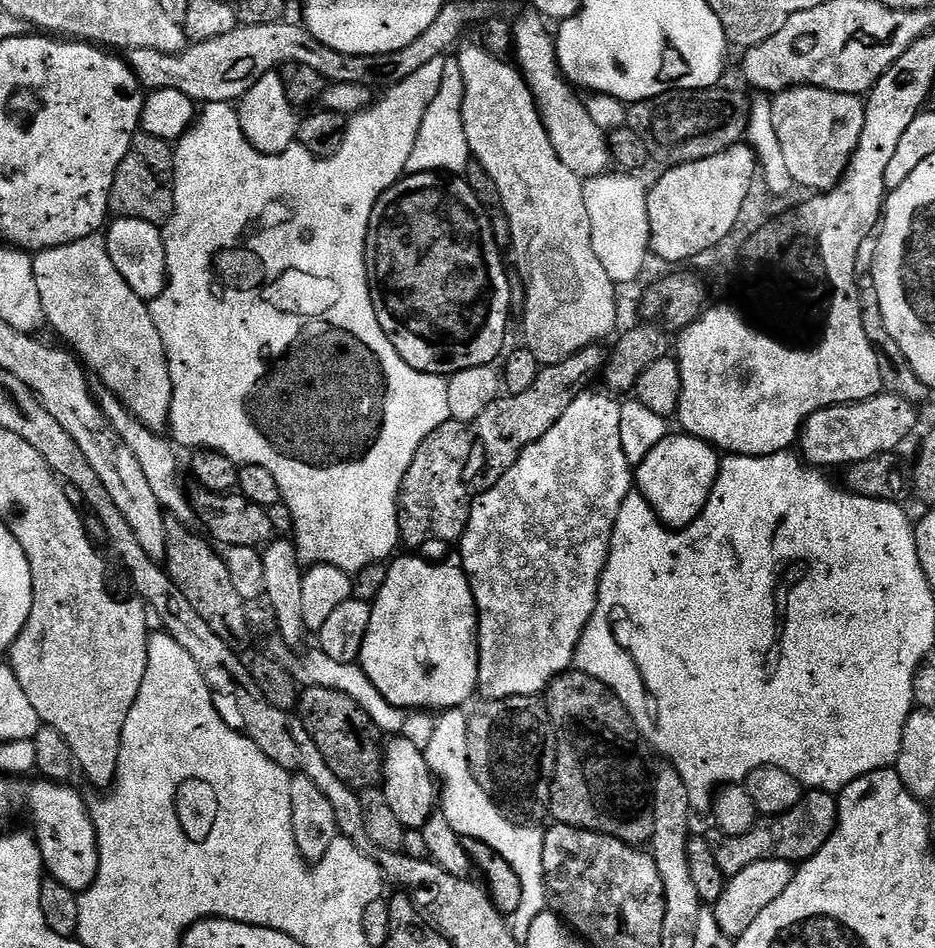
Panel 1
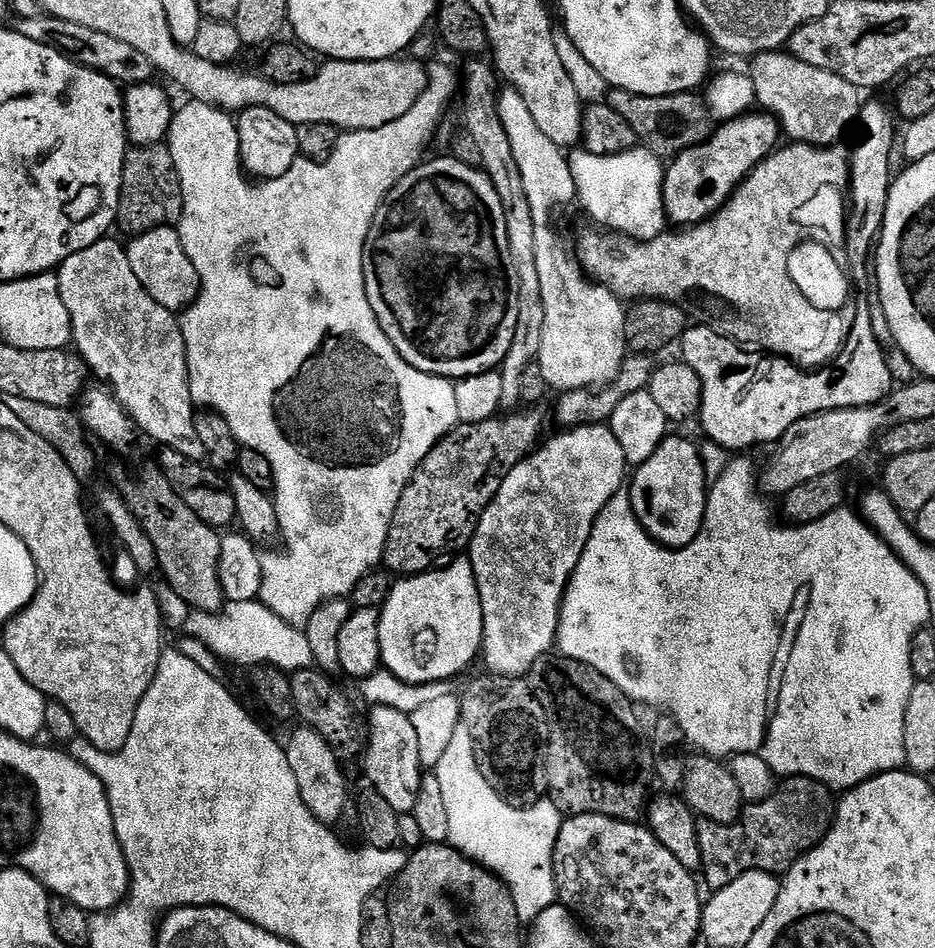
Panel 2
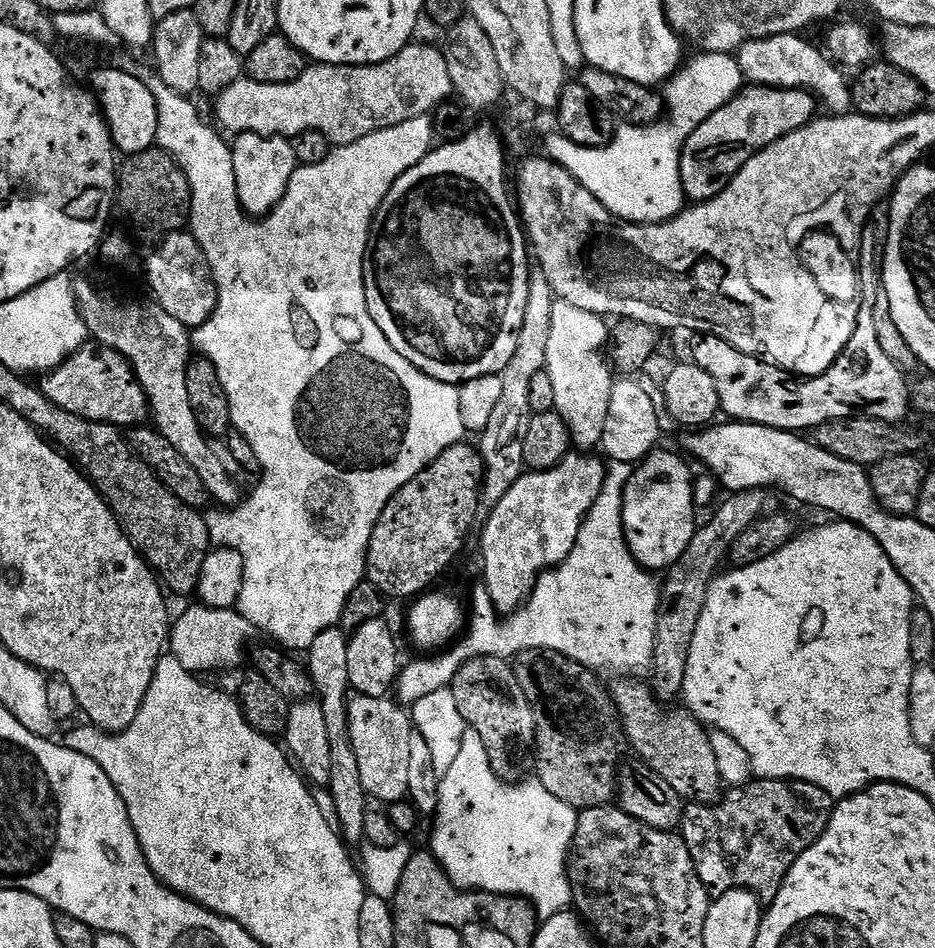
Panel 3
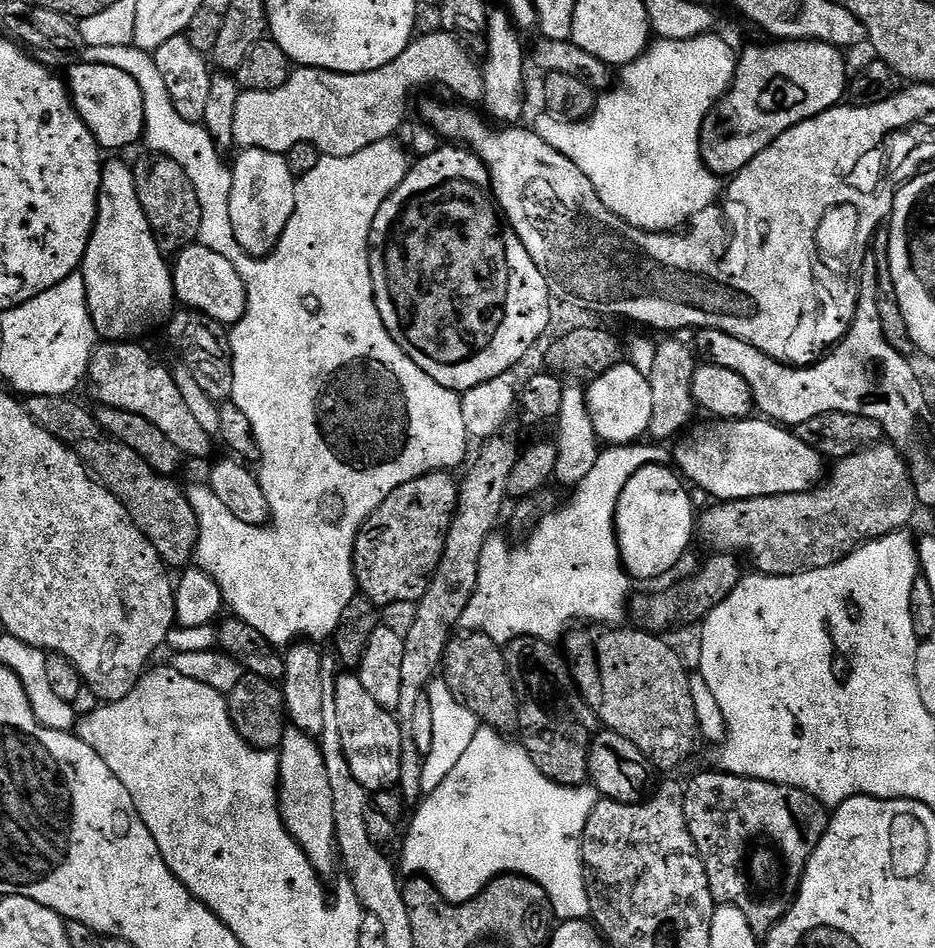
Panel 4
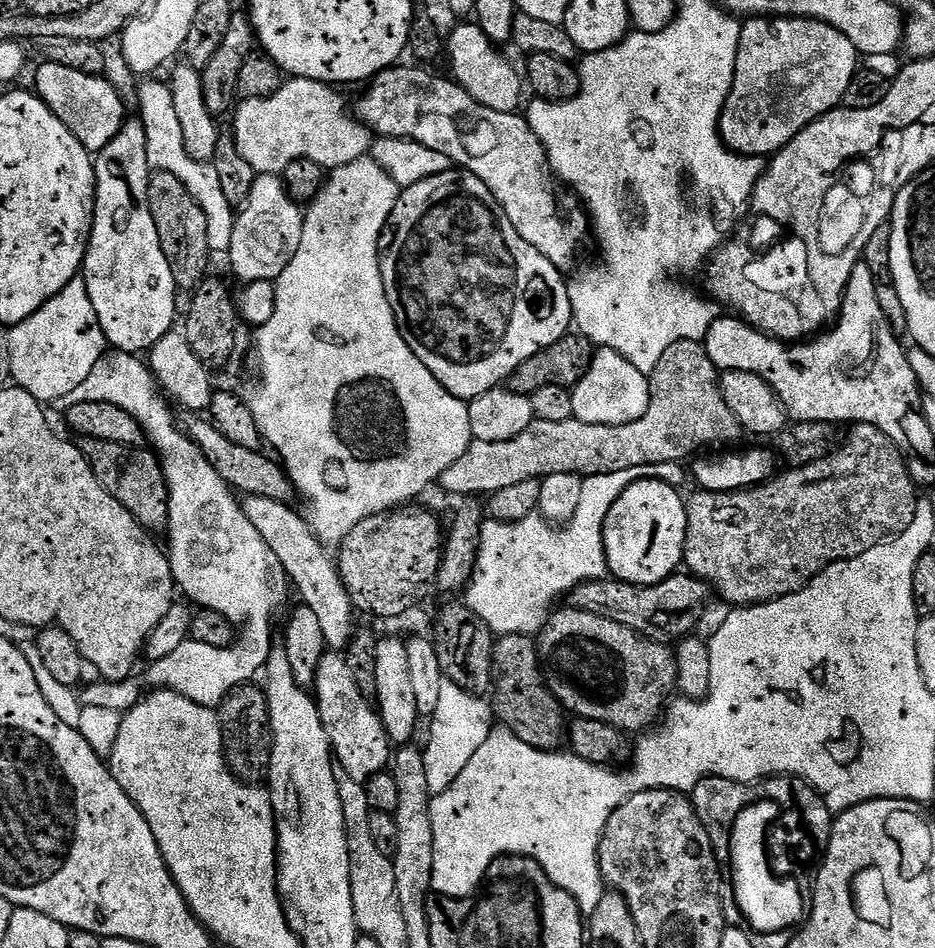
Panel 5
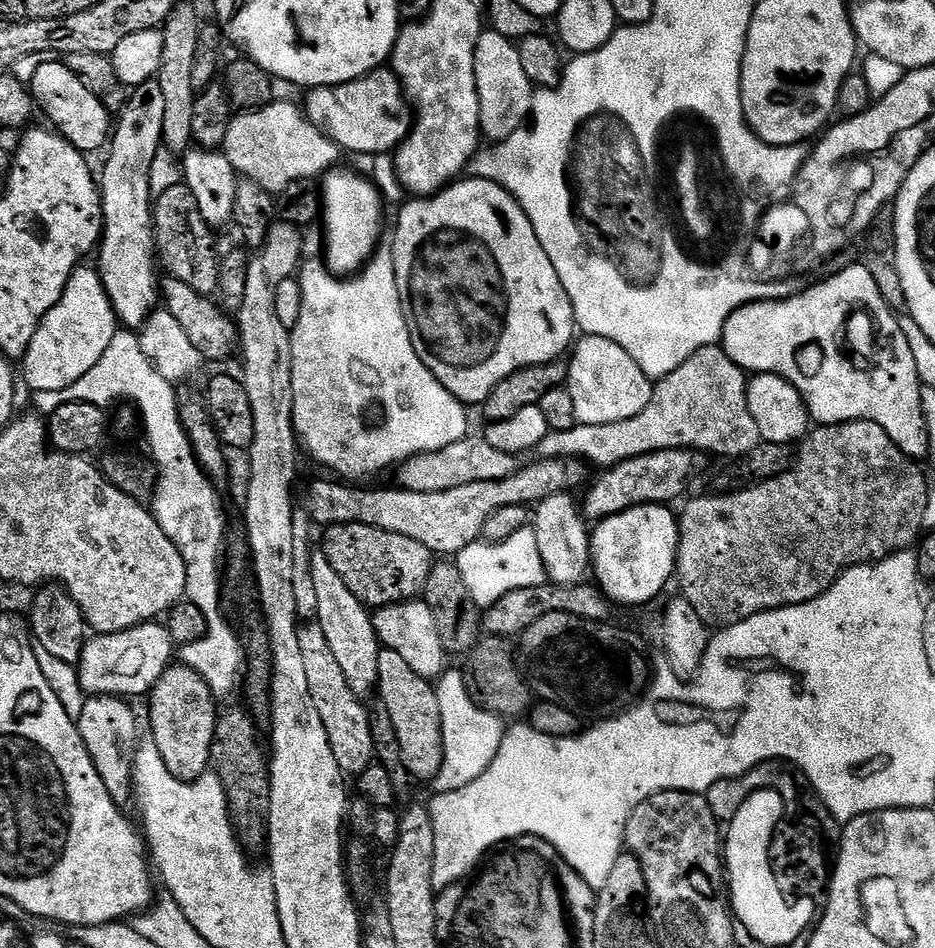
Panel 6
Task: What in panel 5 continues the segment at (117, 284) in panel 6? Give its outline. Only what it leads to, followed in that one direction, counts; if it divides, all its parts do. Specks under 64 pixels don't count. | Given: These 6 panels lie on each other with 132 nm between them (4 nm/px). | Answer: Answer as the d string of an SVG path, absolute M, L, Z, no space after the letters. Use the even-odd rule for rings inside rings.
M138 118L125 119L118 134L100 152L95 153L94 167L96 170L96 209L92 219L92 234L88 237L88 252L84 255L82 278L86 282L86 290L90 290L90 302L94 302L94 312L98 315L99 325L102 326L105 341L116 350L139 355L150 351L167 333L173 331L176 318L176 295L178 289L174 282L174 274L170 274L170 262L166 261L166 254L162 254L162 246L158 242L158 226L154 226L154 214L150 214L150 198L148 197L148 177L150 175L150 161L146 154L146 130L144 123Z

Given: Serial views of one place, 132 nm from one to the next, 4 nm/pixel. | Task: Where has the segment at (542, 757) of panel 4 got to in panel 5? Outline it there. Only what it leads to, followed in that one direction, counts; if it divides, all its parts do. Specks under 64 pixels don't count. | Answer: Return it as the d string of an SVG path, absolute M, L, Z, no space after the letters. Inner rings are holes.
M514 634L501 636L494 643L492 659L494 677L494 712L507 731L512 732L526 746L534 746L543 752L559 749L566 740L566 713L564 705L548 689L540 662L540 649L532 636Z

